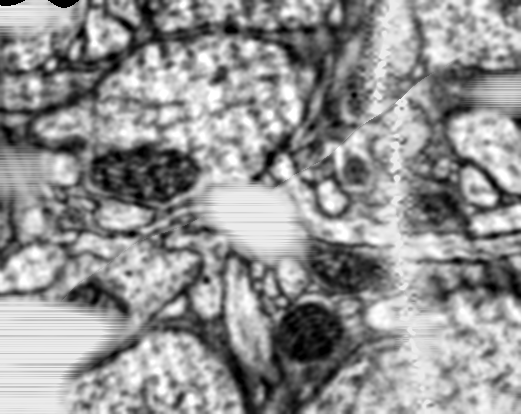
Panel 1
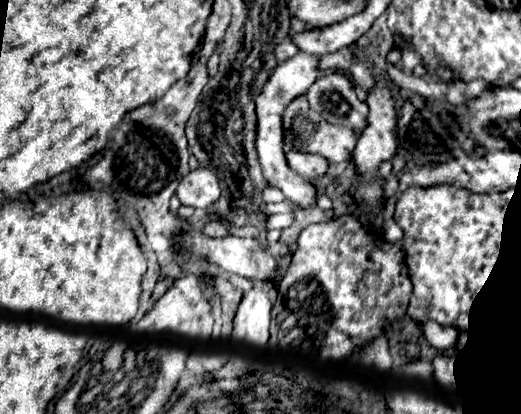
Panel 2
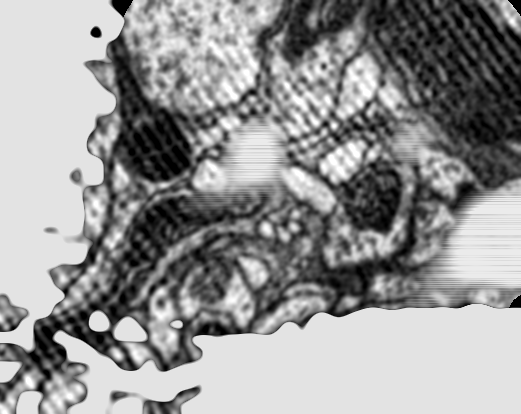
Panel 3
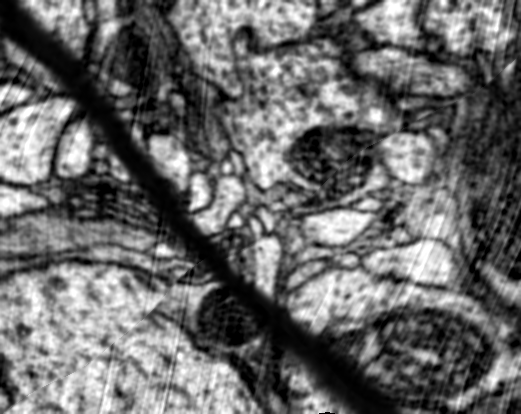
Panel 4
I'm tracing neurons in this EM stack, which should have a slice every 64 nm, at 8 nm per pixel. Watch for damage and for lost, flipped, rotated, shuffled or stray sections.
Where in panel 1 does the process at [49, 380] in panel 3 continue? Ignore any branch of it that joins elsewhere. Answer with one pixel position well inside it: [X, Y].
[519, 167]

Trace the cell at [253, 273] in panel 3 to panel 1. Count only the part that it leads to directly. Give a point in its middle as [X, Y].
[333, 201]

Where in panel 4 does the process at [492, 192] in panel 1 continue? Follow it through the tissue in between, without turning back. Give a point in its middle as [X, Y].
[74, 143]

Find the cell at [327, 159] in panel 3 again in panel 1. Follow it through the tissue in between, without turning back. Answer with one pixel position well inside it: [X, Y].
[113, 215]

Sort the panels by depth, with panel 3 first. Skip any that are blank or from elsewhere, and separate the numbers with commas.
3, 2, 4, 1

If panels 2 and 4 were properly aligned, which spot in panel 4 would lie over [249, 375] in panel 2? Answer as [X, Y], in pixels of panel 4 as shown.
[449, 218]

